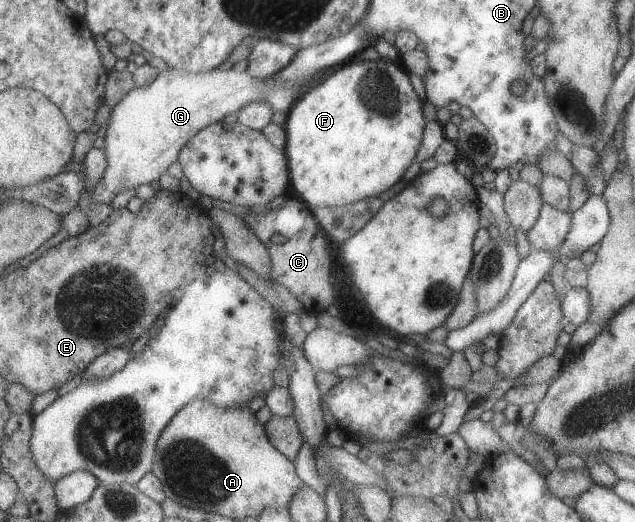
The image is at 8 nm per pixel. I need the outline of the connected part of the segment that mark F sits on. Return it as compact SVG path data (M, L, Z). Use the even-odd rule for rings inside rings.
M354 59L347 60L334 73L328 75L322 83L312 87L298 97L289 109L283 131L285 132L285 145L283 153L286 159L289 185L292 191L296 193L298 199L302 199L304 205L308 208L317 206L337 207L346 206L353 202L362 201L367 198L377 197L380 193L387 191L392 185L402 177L408 166L415 161L415 154L421 143L421 136L427 121L423 117L422 107L424 102L418 99L412 85L409 81L409 73L404 69L400 62L388 62L387 60L378 59L375 61L362 61Z

